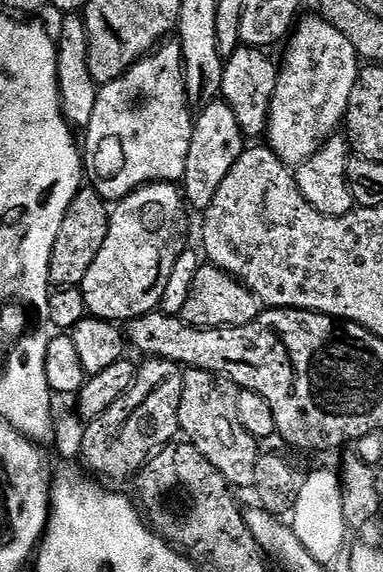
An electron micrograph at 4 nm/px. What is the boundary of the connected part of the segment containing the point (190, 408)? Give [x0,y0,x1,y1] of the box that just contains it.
[180,369,260,490]

